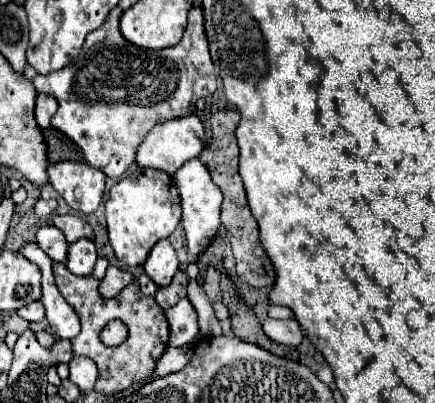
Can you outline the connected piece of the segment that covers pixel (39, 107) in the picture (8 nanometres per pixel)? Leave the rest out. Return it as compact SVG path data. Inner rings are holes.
M37 94L35 100L35 120L41 128L49 128L49 120L51 116L57 112L57 102L53 96L47 94Z

